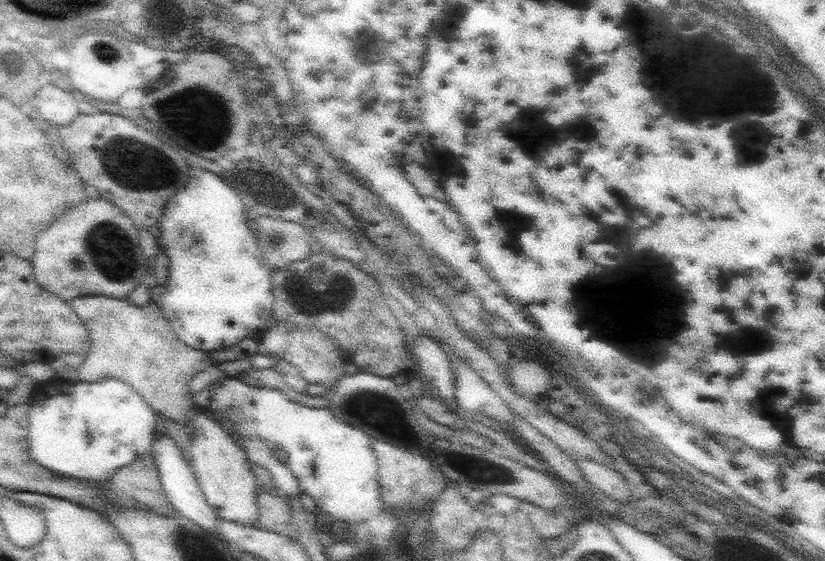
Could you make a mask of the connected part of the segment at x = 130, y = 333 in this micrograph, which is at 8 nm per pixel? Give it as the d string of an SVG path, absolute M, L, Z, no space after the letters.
M79 296L71 300L71 308L89 330L91 340L89 352L77 370L77 380L99 382L117 378L129 384L153 408L153 412L165 420L187 426L193 412L197 412L187 384L203 368L217 366L227 374L227 378L235 378L239 372L251 372L251 358L217 362L207 356L207 352L183 344L171 330L159 304L153 300L147 306L133 306L127 298L117 300L111 296Z

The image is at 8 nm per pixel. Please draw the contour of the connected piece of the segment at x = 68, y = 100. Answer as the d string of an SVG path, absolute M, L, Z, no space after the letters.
M45 86L45 90L39 92L43 98L43 106L39 108L39 114L49 122L49 124L57 124L57 126L65 126L69 124L77 114L83 112L77 110L77 100L69 94L69 92L61 92L59 88L55 86Z

